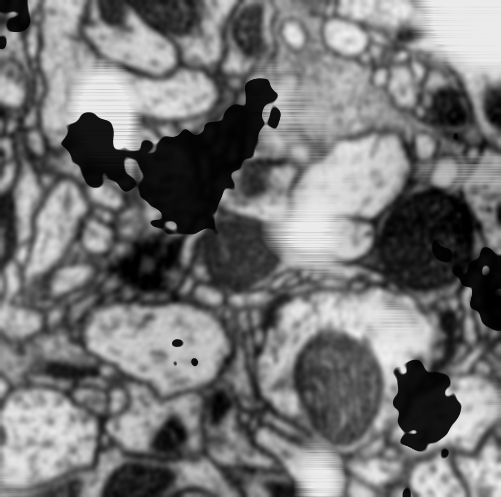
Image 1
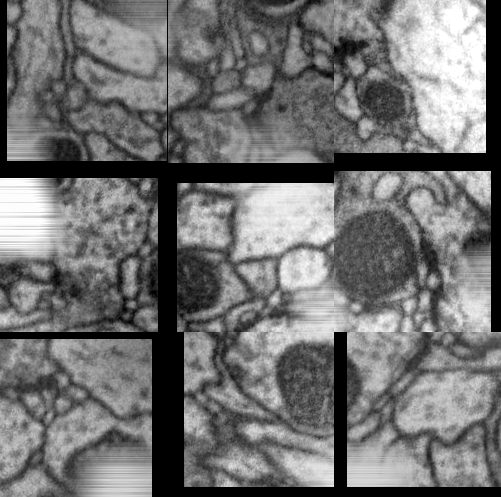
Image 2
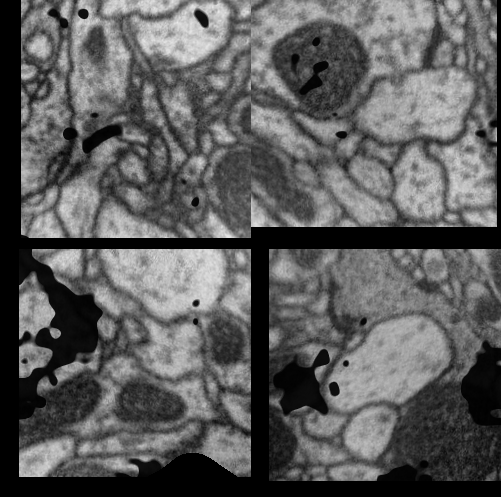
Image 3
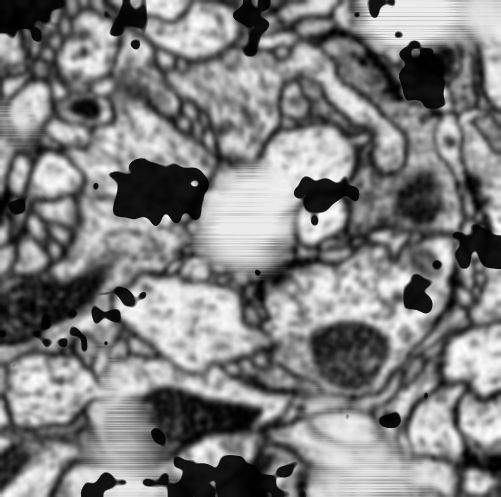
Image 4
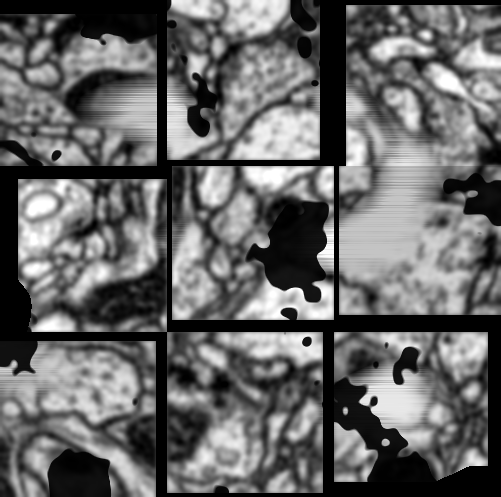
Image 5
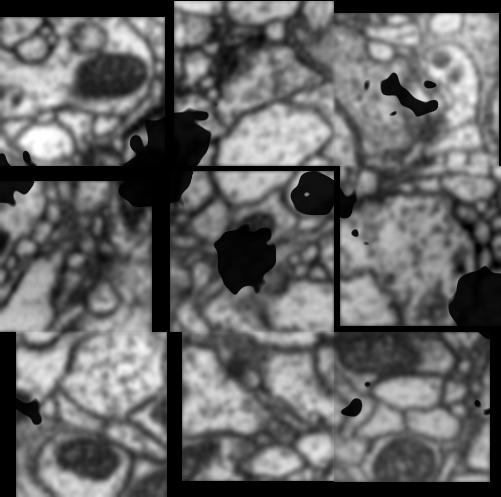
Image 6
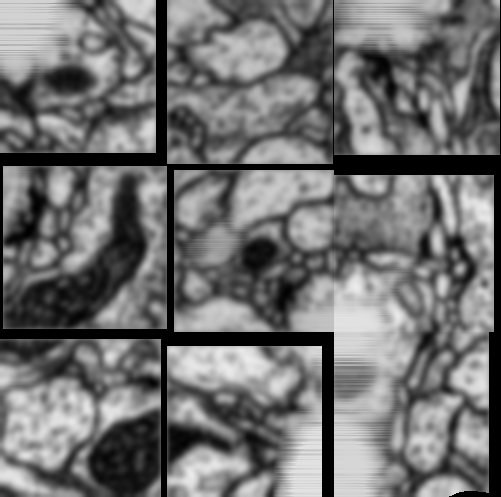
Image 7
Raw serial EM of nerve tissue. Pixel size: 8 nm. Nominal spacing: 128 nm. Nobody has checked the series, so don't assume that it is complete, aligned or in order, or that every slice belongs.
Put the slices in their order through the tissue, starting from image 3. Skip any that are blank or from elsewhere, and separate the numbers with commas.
3, 1, 2, 4, 7, 5, 6

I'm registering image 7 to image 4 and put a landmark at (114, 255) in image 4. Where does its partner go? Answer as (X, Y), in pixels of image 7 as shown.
(122, 257)

